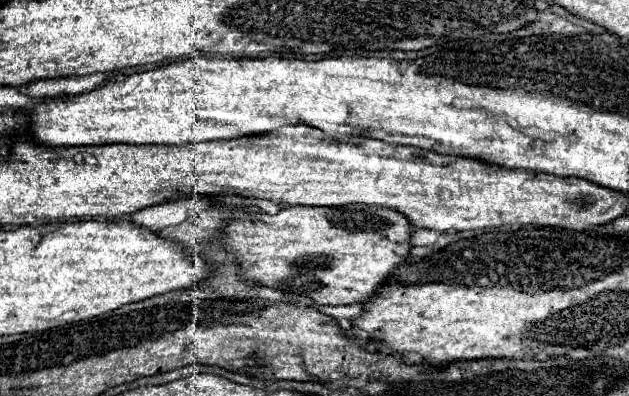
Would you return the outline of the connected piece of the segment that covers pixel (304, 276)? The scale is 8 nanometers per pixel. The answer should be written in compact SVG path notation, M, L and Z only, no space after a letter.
M290 206L278 214L250 214L246 218L232 220L226 226L222 246L232 250L242 260L242 276L262 286L280 288L294 294L310 296L316 304L354 304L368 302L394 270L410 256L412 234L416 228L398 210L384 206L336 206L336 208L304 208Z

